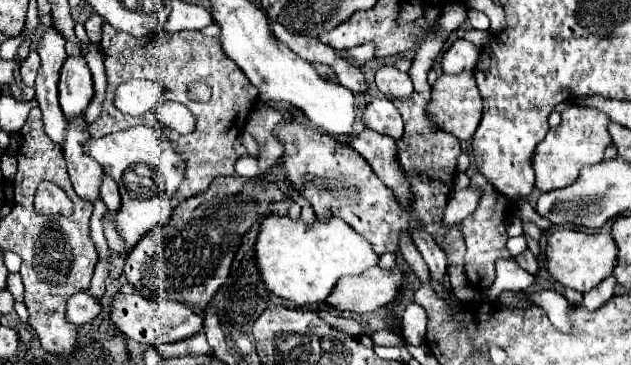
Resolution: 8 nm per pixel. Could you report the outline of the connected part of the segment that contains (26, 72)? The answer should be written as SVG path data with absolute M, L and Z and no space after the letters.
M32 49L32 51L30 51L30 55L28 55L28 59L26 59L26 63L20 67L22 81L24 81L28 87L32 87L32 85L34 85L34 79L36 79L36 71L38 71L38 67L40 67L38 53Z

